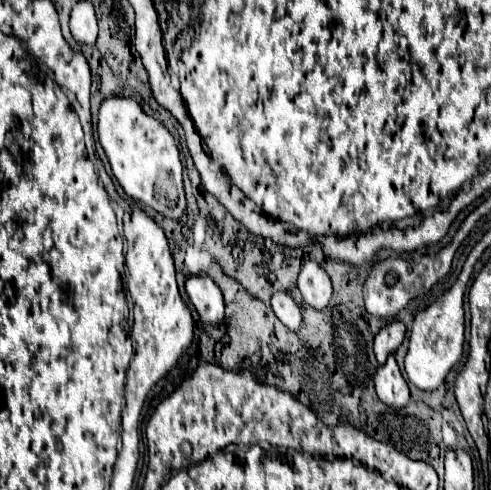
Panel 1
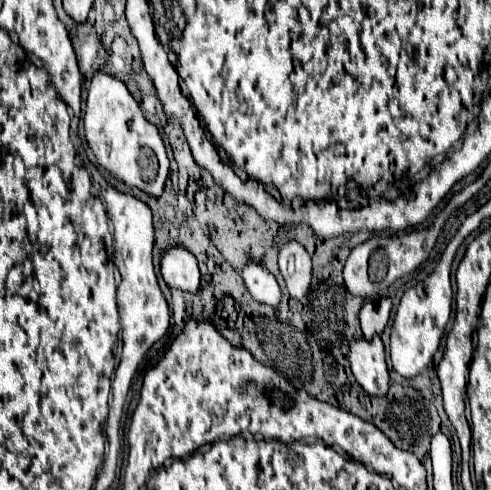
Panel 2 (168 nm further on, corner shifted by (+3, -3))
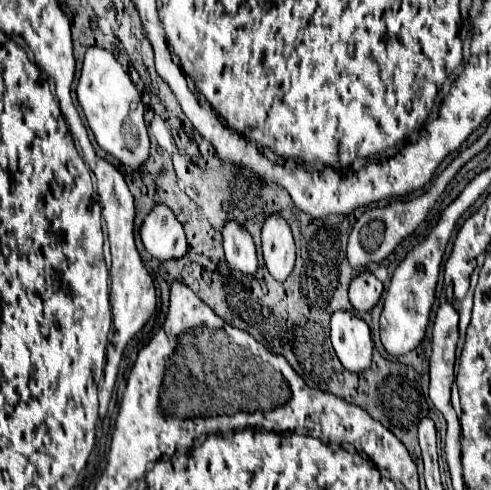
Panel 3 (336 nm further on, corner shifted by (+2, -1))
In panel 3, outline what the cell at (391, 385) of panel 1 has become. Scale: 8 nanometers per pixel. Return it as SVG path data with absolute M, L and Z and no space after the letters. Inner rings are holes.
M346 311L332 313L330 337L338 359L348 371L364 373L372 367L374 341L364 319L358 319Z

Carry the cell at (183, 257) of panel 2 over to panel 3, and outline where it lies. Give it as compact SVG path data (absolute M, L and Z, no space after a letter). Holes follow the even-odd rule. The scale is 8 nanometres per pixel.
M156 205L140 229L146 251L160 263L186 257L186 233L166 205Z

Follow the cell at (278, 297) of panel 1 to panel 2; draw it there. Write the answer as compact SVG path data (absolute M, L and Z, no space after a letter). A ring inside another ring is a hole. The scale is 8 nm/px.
M247 261L241 269L241 277L243 277L249 293L253 295L253 299L277 309L281 291L279 291L275 277L263 267L261 261Z

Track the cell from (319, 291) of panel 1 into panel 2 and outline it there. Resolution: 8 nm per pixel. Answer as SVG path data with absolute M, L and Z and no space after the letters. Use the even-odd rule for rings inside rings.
M287 241L279 249L279 271L291 297L301 299L311 289L311 257L297 241Z

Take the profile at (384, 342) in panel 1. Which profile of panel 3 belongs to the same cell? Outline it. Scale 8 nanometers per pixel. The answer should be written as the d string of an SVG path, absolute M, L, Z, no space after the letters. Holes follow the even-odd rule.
M370 271L360 273L352 283L350 283L350 301L352 307L360 313L370 313L376 303L380 301L380 295L384 291L382 281L378 281Z

